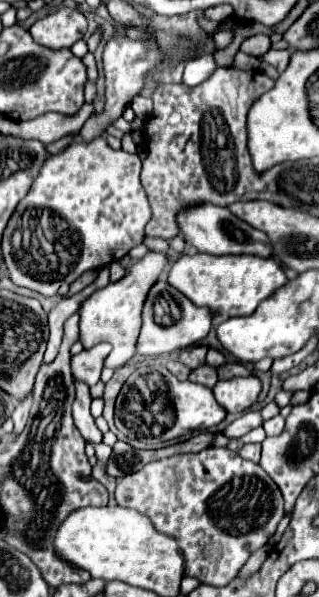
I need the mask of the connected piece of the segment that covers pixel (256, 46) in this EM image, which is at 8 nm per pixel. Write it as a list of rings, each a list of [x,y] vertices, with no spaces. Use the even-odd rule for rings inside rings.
[[[254,35],[250,39],[246,39],[242,45],[240,45],[240,51],[248,53],[248,55],[254,55],[254,57],[260,57],[262,53],[266,53],[270,49],[270,37],[268,35]]]

